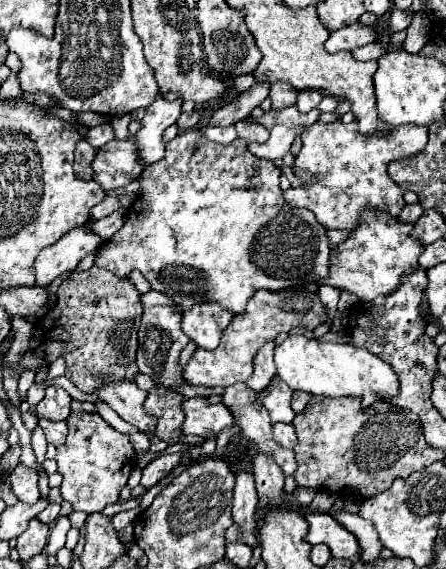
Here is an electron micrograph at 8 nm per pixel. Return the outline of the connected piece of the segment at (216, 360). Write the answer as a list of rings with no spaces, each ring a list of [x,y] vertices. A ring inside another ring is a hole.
[[[308,283],[297,289],[285,289],[281,293],[259,289],[247,303],[247,309],[243,315],[235,315],[229,323],[229,329],[225,329],[221,343],[213,351],[197,349],[189,363],[185,365],[183,377],[189,385],[205,385],[205,387],[229,387],[235,383],[243,383],[253,373],[253,359],[257,351],[273,341],[279,333],[289,333],[295,327],[305,327],[307,331],[313,331],[315,327],[327,323],[327,309],[319,299],[318,285]]]

